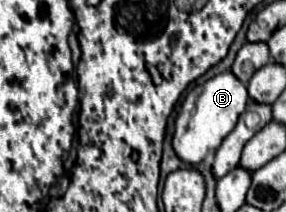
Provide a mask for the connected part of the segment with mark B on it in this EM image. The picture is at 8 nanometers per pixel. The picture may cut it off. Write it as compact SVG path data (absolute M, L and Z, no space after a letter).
M231 72L217 74L207 82L189 90L185 100L181 102L181 110L175 118L175 134L173 134L173 150L185 164L199 164L211 150L217 150L225 136L235 128L239 116L247 106L247 86L237 80Z

